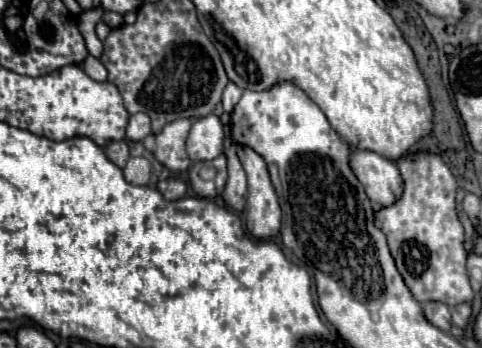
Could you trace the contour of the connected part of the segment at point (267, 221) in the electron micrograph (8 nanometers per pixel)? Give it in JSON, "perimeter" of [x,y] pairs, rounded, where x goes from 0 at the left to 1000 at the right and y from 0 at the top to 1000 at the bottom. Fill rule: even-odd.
{"perimeter":[[[494,422],[494,457],[515,503],[510,658],[531,687],[564,687],[581,670],[585,612],[548,457],[515,422]]]}

